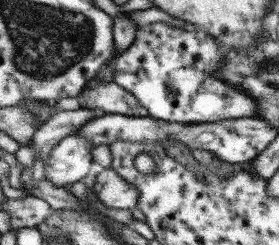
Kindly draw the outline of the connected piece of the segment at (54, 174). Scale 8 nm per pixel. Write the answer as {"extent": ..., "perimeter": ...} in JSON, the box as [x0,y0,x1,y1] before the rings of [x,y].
{"extent":[47,135,95,189],"perimeter":[[[71,135],[66,139],[61,140],[47,156],[47,178],[53,183],[55,189],[63,189],[67,183],[75,183],[85,179],[91,173],[93,167],[93,149],[95,144],[91,140],[79,135]]]}

